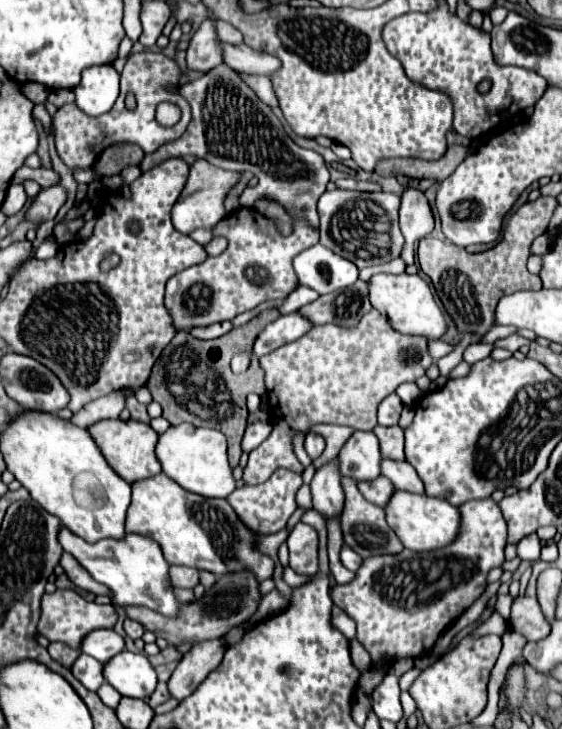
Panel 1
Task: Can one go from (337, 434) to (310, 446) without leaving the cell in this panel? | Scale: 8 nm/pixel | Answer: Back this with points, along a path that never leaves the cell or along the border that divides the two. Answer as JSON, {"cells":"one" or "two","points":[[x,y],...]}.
{"cells":"two","points":[[308,432],[322,435],[325,438],[326,443],[326,447],[323,451],[323,454],[317,460],[313,460]]}

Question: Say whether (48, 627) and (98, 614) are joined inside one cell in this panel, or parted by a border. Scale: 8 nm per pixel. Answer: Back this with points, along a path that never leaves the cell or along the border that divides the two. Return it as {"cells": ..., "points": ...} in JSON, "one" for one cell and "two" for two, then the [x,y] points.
{"cells":"one","points":[[56,630]]}

